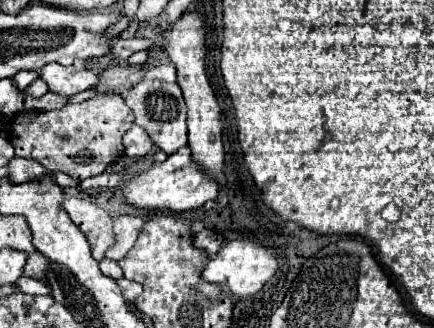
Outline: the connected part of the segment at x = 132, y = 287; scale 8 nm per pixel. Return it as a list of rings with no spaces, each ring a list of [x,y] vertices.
[[[119,279],[117,281],[119,285],[121,285],[121,291],[123,291],[123,297],[127,299],[127,301],[135,301],[135,297],[137,295],[141,295],[141,285],[139,283],[135,283],[135,281],[129,281],[129,279]]]

